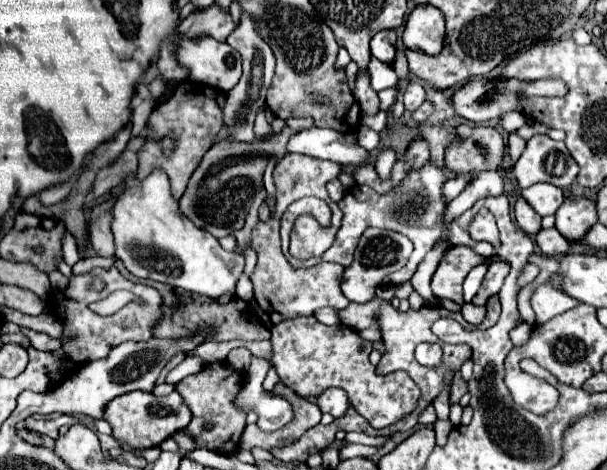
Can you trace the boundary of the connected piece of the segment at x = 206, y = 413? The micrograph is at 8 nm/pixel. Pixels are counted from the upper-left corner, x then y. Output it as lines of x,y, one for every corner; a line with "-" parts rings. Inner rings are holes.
226,361
208,363
200,373
190,375
176,383
176,391
182,395
182,399
188,403
192,411
192,423
188,425
188,431
198,431
200,423
204,419
212,419
214,427
208,431
200,431
200,447
206,445
206,449
216,453
234,453
240,443
240,435
246,427
246,413
236,407
236,397
242,389
244,373
232,369

